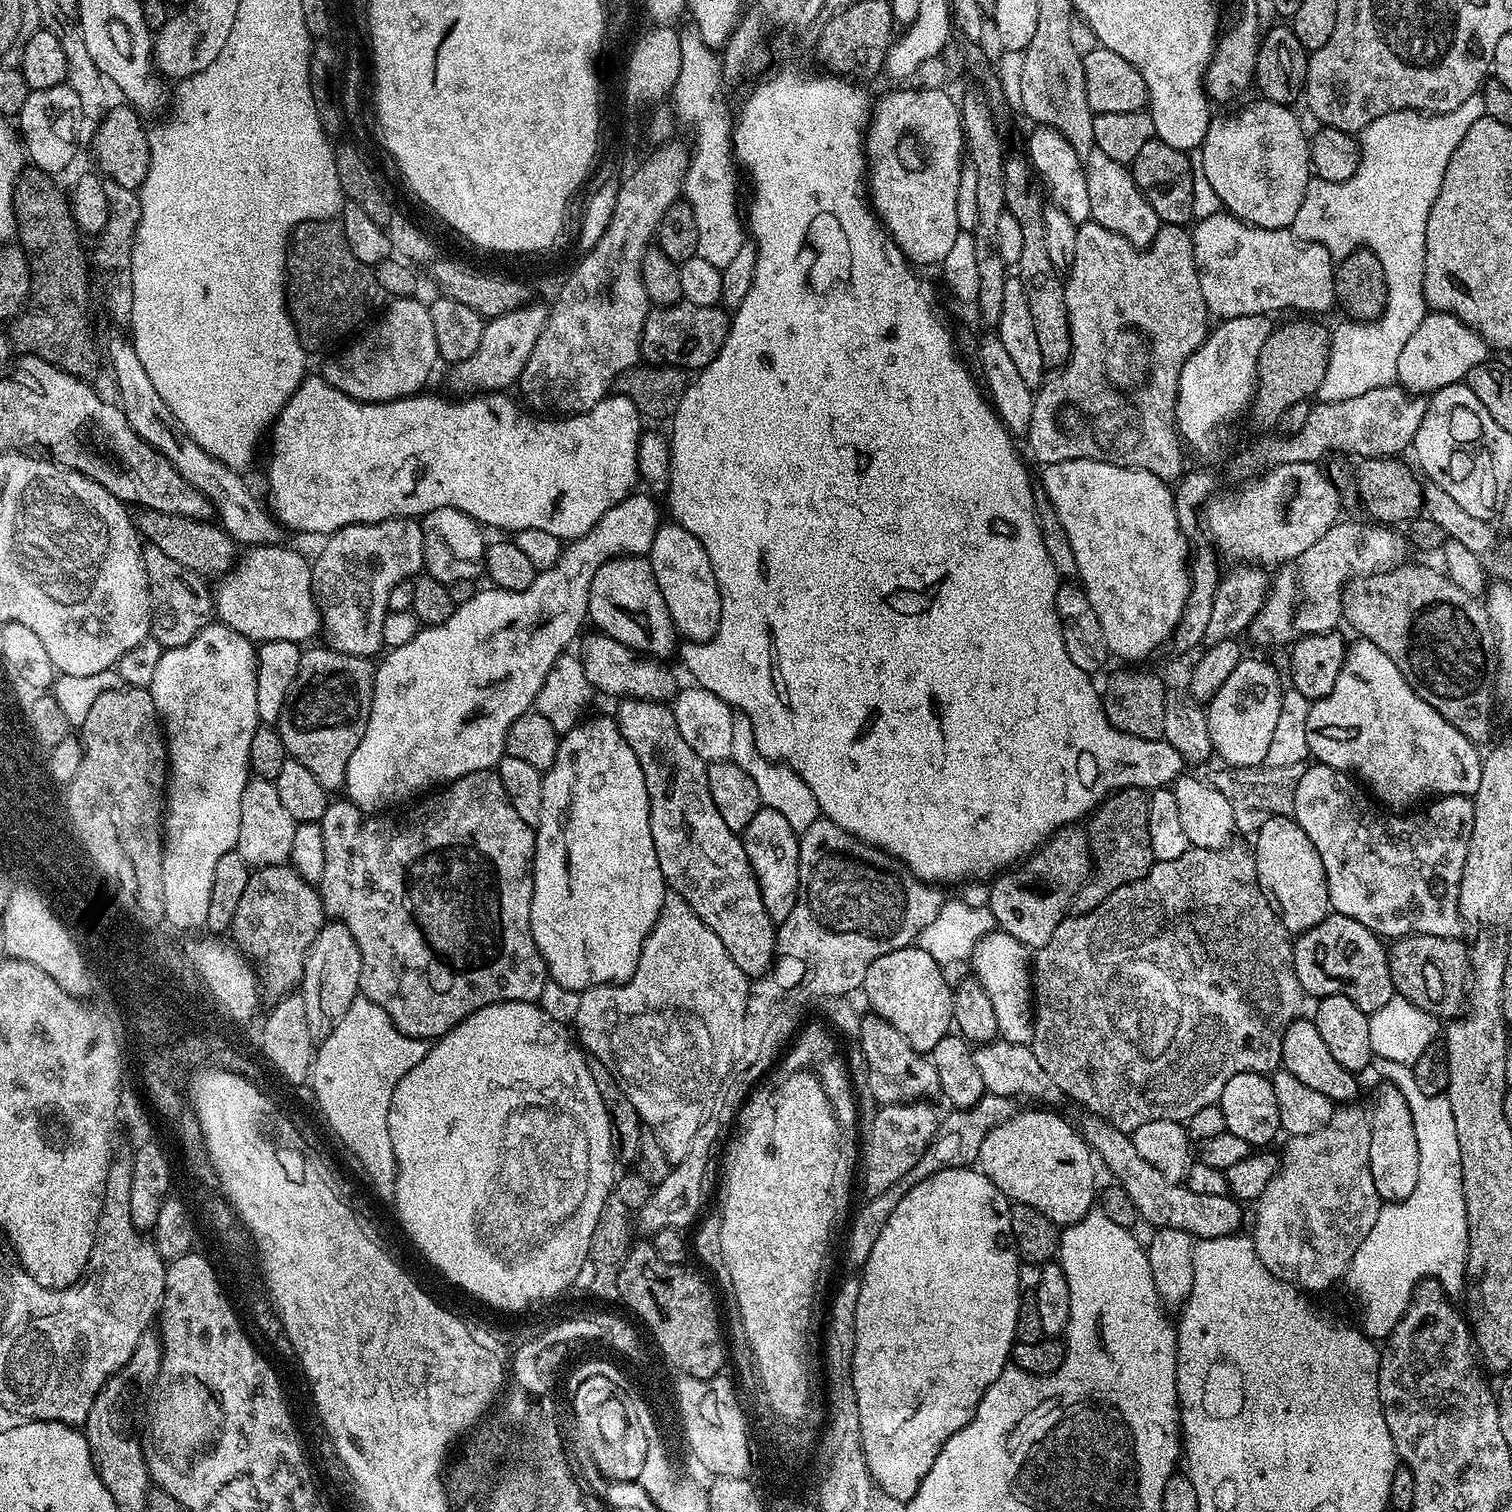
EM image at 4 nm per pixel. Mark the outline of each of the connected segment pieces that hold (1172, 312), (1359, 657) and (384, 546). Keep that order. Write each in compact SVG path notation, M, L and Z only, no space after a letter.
M1085 222L1076 229L1074 238L1074 266L1066 273L1064 286L1066 310L1068 311L1068 325L1072 339L1072 354L1068 357L1059 374L1047 377L1035 393L1034 414L1030 418L1026 443L1032 451L1032 456L1040 466L1054 462L1070 462L1078 458L1097 460L1107 464L1117 464L1123 468L1137 468L1154 474L1158 479L1172 482L1181 475L1185 467L1184 456L1180 453L1182 441L1176 430L1176 399L1178 398L1178 378L1182 374L1182 366L1198 346L1207 338L1210 331L1210 313L1206 302L1202 298L1202 286L1198 286L1198 274L1194 266L1194 250L1192 249L1192 234L1187 227L1178 224L1161 224L1154 242L1141 250L1136 248L1126 238L1106 230L1095 222Z
M1363 638L1353 641L1348 644L1334 690L1330 690L1326 698L1311 701L1309 718L1306 719L1306 742L1311 759L1351 774L1367 785L1381 805L1392 810L1407 809L1404 808L1407 804L1416 804L1423 796L1475 796L1478 782L1482 782L1482 752L1476 749L1479 747L1450 726L1434 706L1420 697L1406 682L1402 670L1398 670L1374 642Z
M397 518L395 520L383 520L373 524L351 524L345 528L340 528L337 532L331 533L327 537L324 549L320 552L320 557L314 560L312 564L312 593L316 599L316 607L320 610L320 627L322 636L325 636L327 647L333 648L335 652L345 652L351 656L375 657L376 651L384 648L384 639L382 638L382 622L389 614L388 603L390 602L390 592L394 586L404 581L411 581L413 578L421 575L424 566L424 535L420 529L420 520L416 518Z

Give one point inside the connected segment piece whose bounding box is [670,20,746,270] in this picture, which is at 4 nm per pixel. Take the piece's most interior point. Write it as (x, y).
(709, 188)

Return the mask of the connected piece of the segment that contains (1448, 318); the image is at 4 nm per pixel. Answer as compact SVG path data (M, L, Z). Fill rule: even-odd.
M1429 311L1424 321L1410 334L1402 354L1398 354L1396 380L1409 394L1431 394L1451 384L1467 381L1470 370L1489 359L1490 349L1470 326L1450 312Z

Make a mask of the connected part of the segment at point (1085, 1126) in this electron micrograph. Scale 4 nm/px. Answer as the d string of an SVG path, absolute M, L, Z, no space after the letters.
M1088 1114L1083 1118L1084 1121L1079 1121L1078 1131L1092 1149L1095 1159L1108 1167L1109 1174L1120 1183L1121 1190L1128 1195L1128 1200L1136 1207L1137 1214L1146 1223L1152 1224L1153 1229L1182 1230L1201 1240L1230 1236L1241 1231L1241 1201L1231 1195L1194 1194L1194 1190L1190 1190L1183 1183L1170 1182L1170 1178L1158 1174L1158 1170L1154 1170L1154 1166L1150 1166L1150 1162L1146 1162L1146 1158L1138 1154L1129 1133L1118 1130L1101 1116Z

